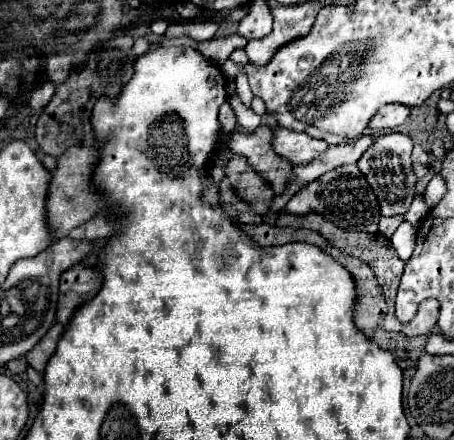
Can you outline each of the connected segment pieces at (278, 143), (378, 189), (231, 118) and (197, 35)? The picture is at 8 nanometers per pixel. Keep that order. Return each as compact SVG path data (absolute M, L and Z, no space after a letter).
M281 126L273 128L273 140L271 140L273 150L287 158L291 164L305 164L311 162L313 158L317 158L319 154L323 154L329 144L311 138L307 134L299 134L299 132L289 132Z
M391 132L377 138L373 146L369 146L369 150L365 150L365 154L357 162L359 170L365 174L369 186L373 188L379 200L383 216L397 216L397 214L403 216L413 202L413 188L417 178L411 170L411 148L413 148L413 140L407 134Z
M225 101L220 109L218 115L219 122L226 132L232 132L235 129L235 115L228 101Z
M202 21L202 22L189 22L189 24L171 24L167 28L167 38L173 38L173 36L181 36L181 34L189 34L191 38L195 38L197 42L203 42L203 40L211 40L215 36L219 28L219 22Z

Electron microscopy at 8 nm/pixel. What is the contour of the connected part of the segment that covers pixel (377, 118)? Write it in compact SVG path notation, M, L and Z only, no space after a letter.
M385 104L377 110L377 114L369 120L369 128L373 130L389 130L401 126L409 116L409 108L401 104Z

